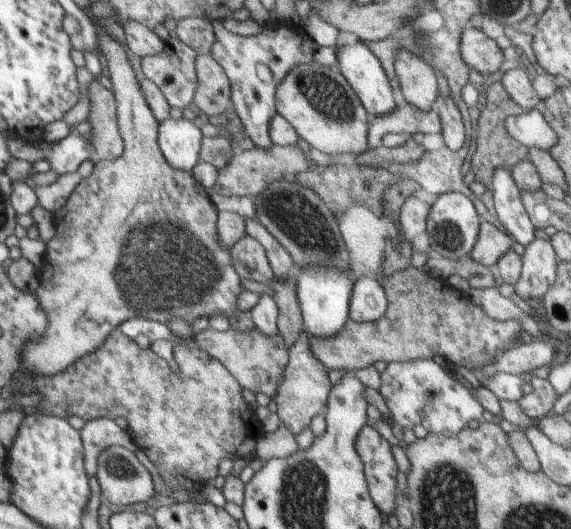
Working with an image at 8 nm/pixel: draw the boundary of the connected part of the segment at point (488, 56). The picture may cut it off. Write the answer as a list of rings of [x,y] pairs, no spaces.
[[[471,26],[461,32],[459,51],[467,68],[480,74],[494,74],[502,64],[502,52],[494,40]]]

